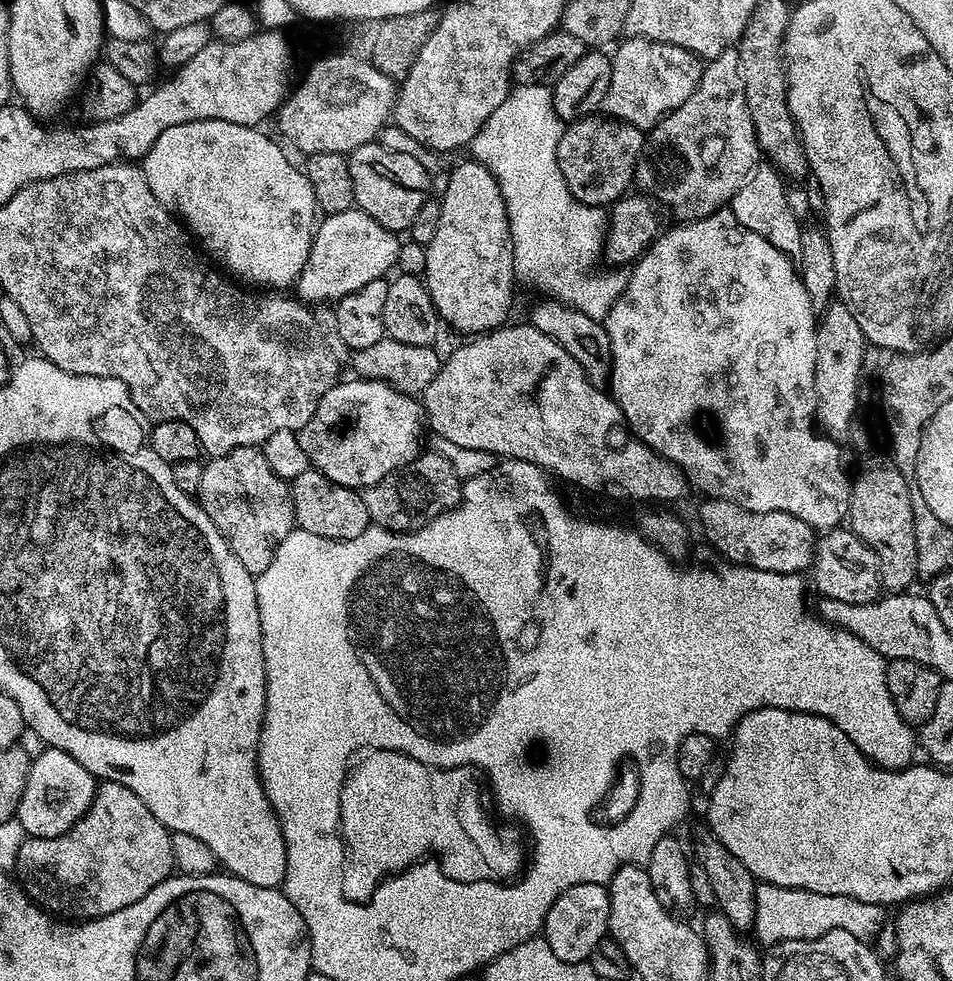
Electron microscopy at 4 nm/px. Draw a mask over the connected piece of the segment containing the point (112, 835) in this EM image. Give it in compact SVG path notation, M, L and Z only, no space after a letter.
M106 780L97 787L96 796L92 799L92 805L86 810L86 814L74 827L66 830L66 834L55 836L54 838L38 838L37 836L25 838L21 844L21 849L18 850L14 876L20 887L28 893L31 900L36 901L41 908L55 914L57 917L75 918L77 921L94 920L98 916L114 914L114 910L134 906L134 902L138 902L138 898L146 898L146 894L150 894L150 890L154 890L154 886L158 886L173 875L175 863L176 859L172 849L172 833L169 832L168 828L162 826L162 822L158 822L158 818L154 818L154 814L150 814L150 810L146 810L146 802L142 802L142 798L138 798L138 794L134 794L134 790L126 790L126 786Z

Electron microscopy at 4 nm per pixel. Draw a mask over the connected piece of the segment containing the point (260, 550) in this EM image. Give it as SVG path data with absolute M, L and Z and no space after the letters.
M242 446L211 457L204 464L202 486L198 486L196 496L210 522L218 526L238 562L246 566L253 578L274 562L278 546L296 527L289 481L278 478L278 474L270 470L270 462L266 462L259 447Z

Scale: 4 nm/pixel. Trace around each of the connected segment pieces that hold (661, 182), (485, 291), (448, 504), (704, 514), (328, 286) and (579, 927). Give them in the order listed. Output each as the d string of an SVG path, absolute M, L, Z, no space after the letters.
M721 54L707 61L694 94L690 94L690 98L686 98L682 106L667 112L661 120L652 125L650 152L651 148L652 160L641 158L636 164L635 187L657 205L665 204L677 216L675 218L677 221L701 220L714 214L719 208L731 205L732 196L744 185L746 178L752 173L752 169L757 167L762 156L754 134L754 122L746 106L739 55Z
M465 158L448 176L440 209L438 230L426 245L422 281L445 325L448 323L460 332L472 332L468 334L493 332L509 319L512 284L517 283L502 190L485 164Z
M431 450L421 451L406 466L386 474L382 482L363 489L368 519L377 528L388 528L392 532L410 532L424 527L443 512L460 503L462 480L454 466L442 454Z
M712 497L702 500L698 508L698 522L713 550L730 564L741 564L754 570L766 570L778 574L803 573L811 569L816 553L817 529L802 518L786 514L782 510L773 512L751 512L729 500Z
M355 206L333 216L325 215L314 229L308 261L294 285L295 295L305 305L320 306L362 290L366 282L385 279L387 272L397 267L401 243L397 233L378 226L370 214Z
M579 884L570 886L550 906L544 919L542 939L554 950L556 957L567 964L583 964L592 955L592 951L608 936L610 922L610 898L603 884Z

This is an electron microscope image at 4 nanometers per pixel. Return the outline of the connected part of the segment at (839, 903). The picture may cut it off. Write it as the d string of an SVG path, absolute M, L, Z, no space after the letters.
M763 882L756 886L756 909L751 931L761 945L771 946L791 940L813 940L822 938L835 928L854 934L854 938L865 942L875 941L875 936L884 928L885 909L879 904L858 902L854 898L834 894L814 894L801 888L783 888Z

